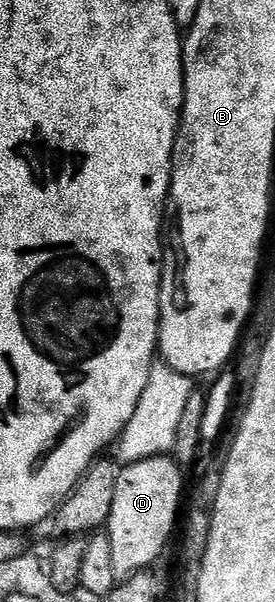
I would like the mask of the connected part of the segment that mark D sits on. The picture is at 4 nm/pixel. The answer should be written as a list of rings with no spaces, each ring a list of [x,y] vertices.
[[[171,456],[143,459],[120,469],[117,488],[113,492],[113,508],[105,527],[109,544],[113,547],[116,579],[131,578],[137,572],[154,567],[163,549],[170,544],[185,498],[182,469],[184,467]]]

